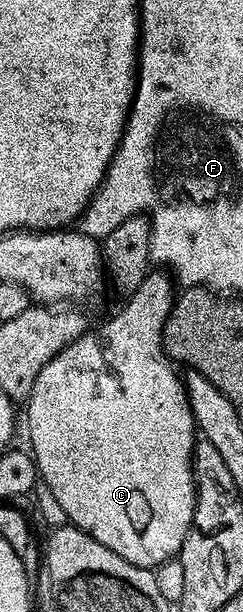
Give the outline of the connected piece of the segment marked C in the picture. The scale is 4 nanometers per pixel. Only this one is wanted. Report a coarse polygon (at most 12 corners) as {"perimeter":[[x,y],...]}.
{"perimeter":[[174,280],[43,365],[33,462],[66,520],[156,569],[198,429],[161,346]]}

